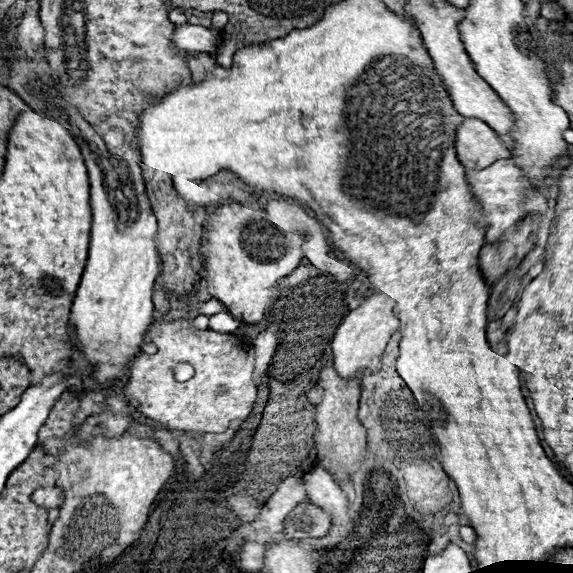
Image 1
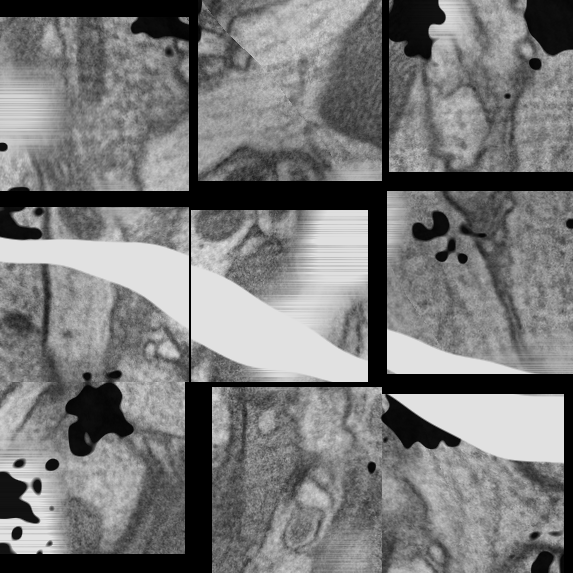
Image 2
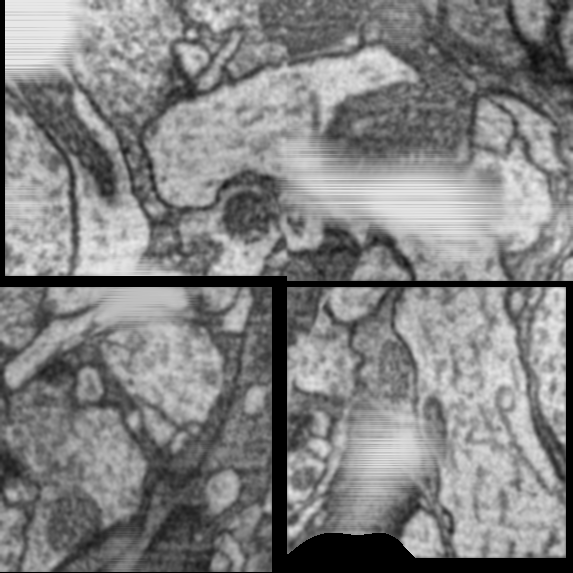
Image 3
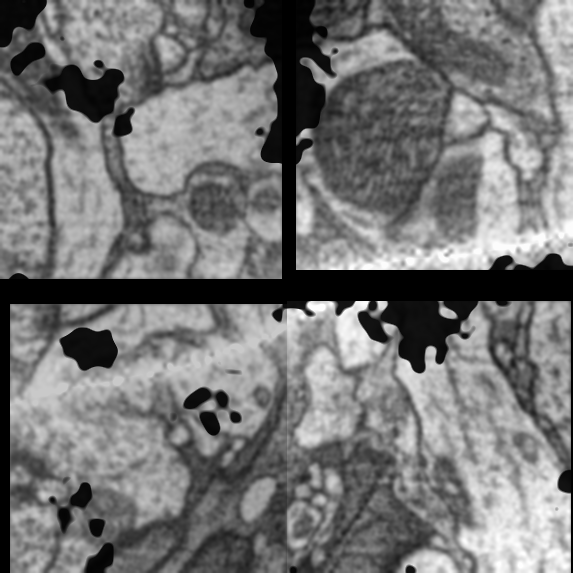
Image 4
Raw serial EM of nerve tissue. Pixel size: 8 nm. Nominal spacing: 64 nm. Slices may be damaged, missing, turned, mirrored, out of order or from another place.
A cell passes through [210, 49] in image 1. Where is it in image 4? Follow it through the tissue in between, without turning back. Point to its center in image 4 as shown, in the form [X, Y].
[169, 53]

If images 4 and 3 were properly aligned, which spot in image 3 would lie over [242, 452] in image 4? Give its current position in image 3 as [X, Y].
[195, 436]

